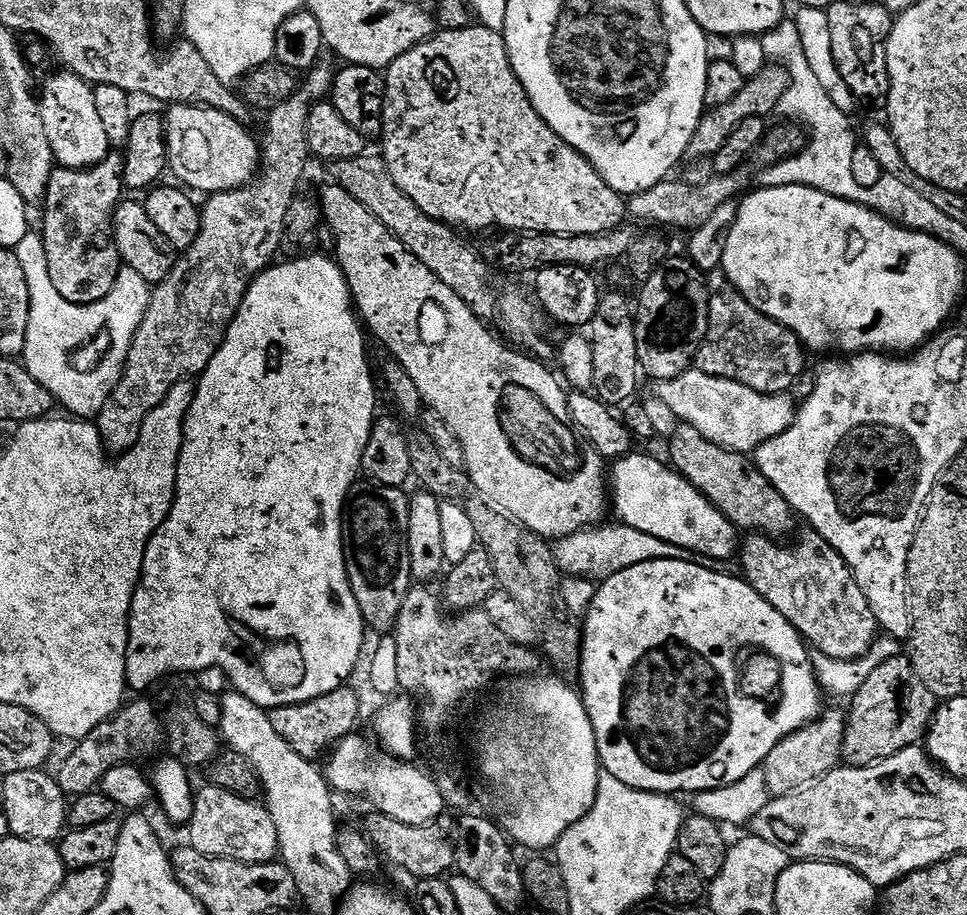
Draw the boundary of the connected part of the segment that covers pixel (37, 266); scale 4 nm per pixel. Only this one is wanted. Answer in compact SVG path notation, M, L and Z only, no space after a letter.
M32 230L14 250L22 270L26 274L26 286L30 290L30 322L26 330L26 346L22 353L22 363L31 376L38 378L46 390L50 390L53 401L76 416L95 418L100 415L106 398L117 382L124 376L124 363L128 361L128 351L134 342L134 334L140 329L142 318L148 309L150 285L134 270L121 267L114 282L114 290L93 304L71 304L54 290L46 266L44 237L39 231Z

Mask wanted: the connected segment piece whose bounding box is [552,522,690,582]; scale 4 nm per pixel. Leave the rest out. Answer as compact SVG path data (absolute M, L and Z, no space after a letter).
M613 523L589 526L552 544L552 557L565 577L577 576L583 580L603 582L614 574L630 570L630 566L638 566L642 562L689 559L690 553L686 549L672 545L668 541L659 541L654 535L644 534L624 523Z

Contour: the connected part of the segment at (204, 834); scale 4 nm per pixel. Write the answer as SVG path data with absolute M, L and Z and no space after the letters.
M209 786L195 793L194 814L192 821L186 825L187 843L202 854L225 856L247 864L270 864L277 859L280 851L278 830L274 826L274 818L268 813L267 807L256 800L247 800L241 796L230 794L226 790Z

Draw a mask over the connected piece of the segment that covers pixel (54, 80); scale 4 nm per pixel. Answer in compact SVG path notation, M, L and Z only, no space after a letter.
M60 70L44 84L44 93L38 96L42 126L50 138L53 161L62 168L92 168L107 158L110 145L102 117L94 107L93 85L67 70Z

